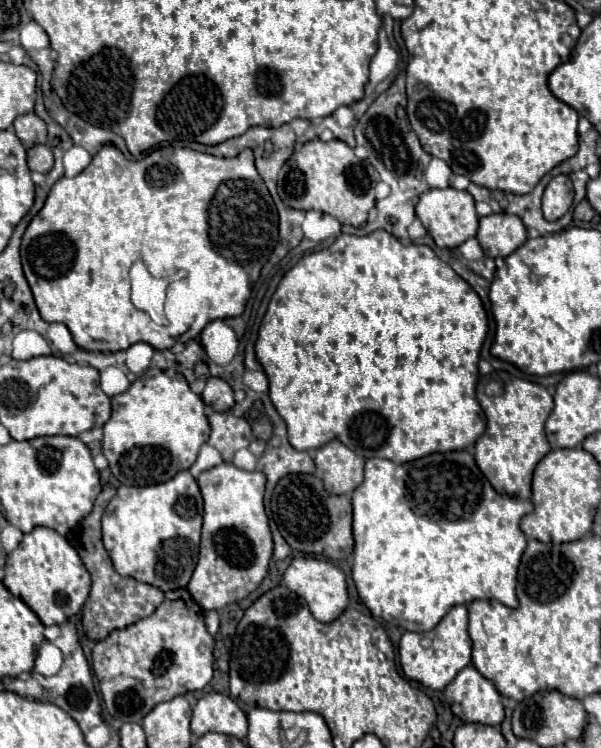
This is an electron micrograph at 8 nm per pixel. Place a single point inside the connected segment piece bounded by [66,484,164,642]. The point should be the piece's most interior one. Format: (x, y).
(115, 602)

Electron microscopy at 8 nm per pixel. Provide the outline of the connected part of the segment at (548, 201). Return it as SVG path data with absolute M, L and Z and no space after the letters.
M554 176L550 180L550 184L544 190L544 198L542 198L542 210L544 210L544 218L546 220L558 220L560 216L566 214L566 210L570 208L574 200L574 188L568 176Z

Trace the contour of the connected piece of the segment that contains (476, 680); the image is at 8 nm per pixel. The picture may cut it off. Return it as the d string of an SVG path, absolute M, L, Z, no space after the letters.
M466 666L444 688L444 698L454 716L462 722L480 722L498 726L504 720L502 696L490 680L480 676L474 666Z

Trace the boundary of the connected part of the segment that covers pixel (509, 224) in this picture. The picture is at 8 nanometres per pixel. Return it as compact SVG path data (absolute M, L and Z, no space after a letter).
M500 212L500 214L490 214L480 218L476 238L488 258L496 258L496 256L506 258L520 244L524 244L528 236L518 216Z

